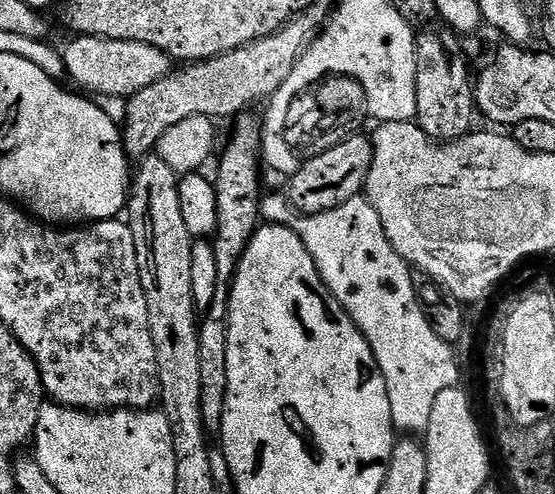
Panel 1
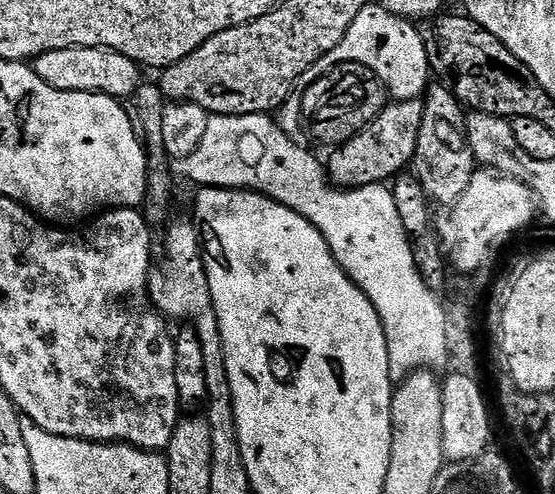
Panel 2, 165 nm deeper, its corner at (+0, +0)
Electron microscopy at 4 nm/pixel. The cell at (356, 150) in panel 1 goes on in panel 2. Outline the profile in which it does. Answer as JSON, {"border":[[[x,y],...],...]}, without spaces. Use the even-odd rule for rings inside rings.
{"border":[[[398,100],[389,103],[361,132],[357,132],[354,138],[350,138],[333,151],[336,153],[329,160],[326,160],[326,171],[329,180],[337,188],[343,189],[361,188],[362,186],[370,186],[371,184],[387,185],[389,182],[395,180],[397,176],[407,169],[404,168],[407,164],[409,167],[415,161],[418,134],[422,134],[423,114],[424,106],[420,100]]]}

